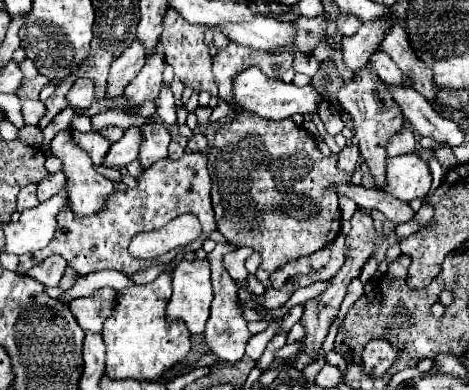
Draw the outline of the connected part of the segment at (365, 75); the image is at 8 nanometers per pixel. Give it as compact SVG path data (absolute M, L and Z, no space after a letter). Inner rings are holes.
M367 65L365 69L355 71L355 81L353 83L343 83L343 87L337 93L337 99L341 103L341 107L351 115L353 119L353 133L359 141L359 149L363 159L367 161L377 187L381 189L381 185L385 185L385 145L389 143L389 139L399 131L404 122L401 117L401 111L397 109L397 105L393 105L393 99L389 97L389 91L385 89L385 85L381 83L381 79L375 75L375 71Z

